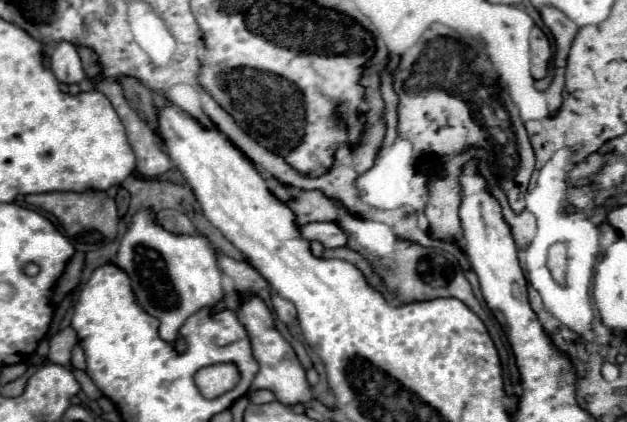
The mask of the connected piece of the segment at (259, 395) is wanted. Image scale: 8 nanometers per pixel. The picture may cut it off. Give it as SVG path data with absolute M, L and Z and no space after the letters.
M257 390L257 392L249 394L251 404L267 404L267 402L273 402L273 400L275 400L275 394L269 392L269 390Z

